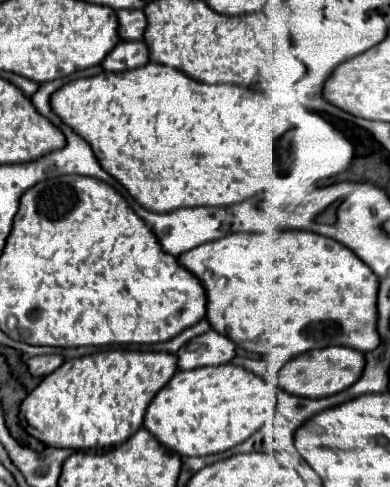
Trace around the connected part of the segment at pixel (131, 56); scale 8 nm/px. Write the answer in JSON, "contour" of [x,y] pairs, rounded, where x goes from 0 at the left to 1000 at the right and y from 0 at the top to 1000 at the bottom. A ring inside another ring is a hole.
{"contour":[[[303,86],[267,119],[262,140],[277,148],[313,148],[369,136],[379,127],[379,94],[369,86]]]}

